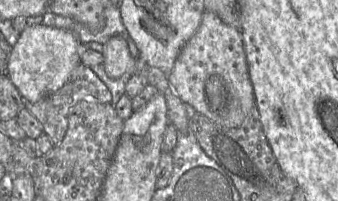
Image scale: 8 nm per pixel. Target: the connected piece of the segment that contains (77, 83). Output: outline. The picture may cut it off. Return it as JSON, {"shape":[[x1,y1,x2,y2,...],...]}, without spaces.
{"shape":[[79,64,71,73,69,79,57,92,51,96,37,102,25,102,25,106,31,114,42,124,44,133,46,133,52,140,53,145,59,145,66,134,68,128,68,116,70,110,81,100,91,99,99,101,100,103,110,103,112,95,110,90,101,81,101,79,83,64]]}

